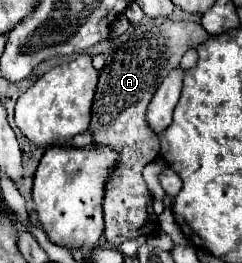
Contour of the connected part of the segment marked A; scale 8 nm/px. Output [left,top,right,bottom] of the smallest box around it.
[90,20,208,246]

